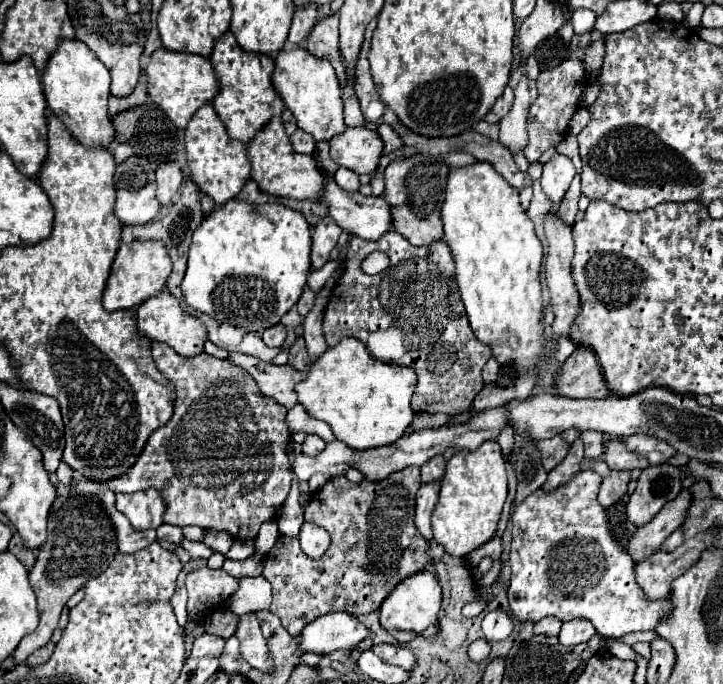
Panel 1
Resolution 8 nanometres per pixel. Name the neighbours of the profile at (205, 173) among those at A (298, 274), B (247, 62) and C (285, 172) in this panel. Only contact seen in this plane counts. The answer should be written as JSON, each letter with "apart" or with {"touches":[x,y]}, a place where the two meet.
{"A":{"touches":[227,201]},"B":{"touches":[225,125]},"C":{"touches":[249,161]}}

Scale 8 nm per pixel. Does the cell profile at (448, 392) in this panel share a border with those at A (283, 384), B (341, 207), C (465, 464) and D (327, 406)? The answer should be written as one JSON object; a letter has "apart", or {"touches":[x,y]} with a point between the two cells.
{"A":"apart","B":{"touches":[371,240]},"C":"apart","D":{"touches":[384,362]}}

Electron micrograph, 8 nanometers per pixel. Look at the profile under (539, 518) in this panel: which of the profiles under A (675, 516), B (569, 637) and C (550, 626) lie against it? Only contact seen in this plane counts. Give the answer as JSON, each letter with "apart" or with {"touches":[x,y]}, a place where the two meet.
{"A":{"touches":[630,555]},"B":{"touches":[583,618]},"C":{"touches":[549,616]}}

